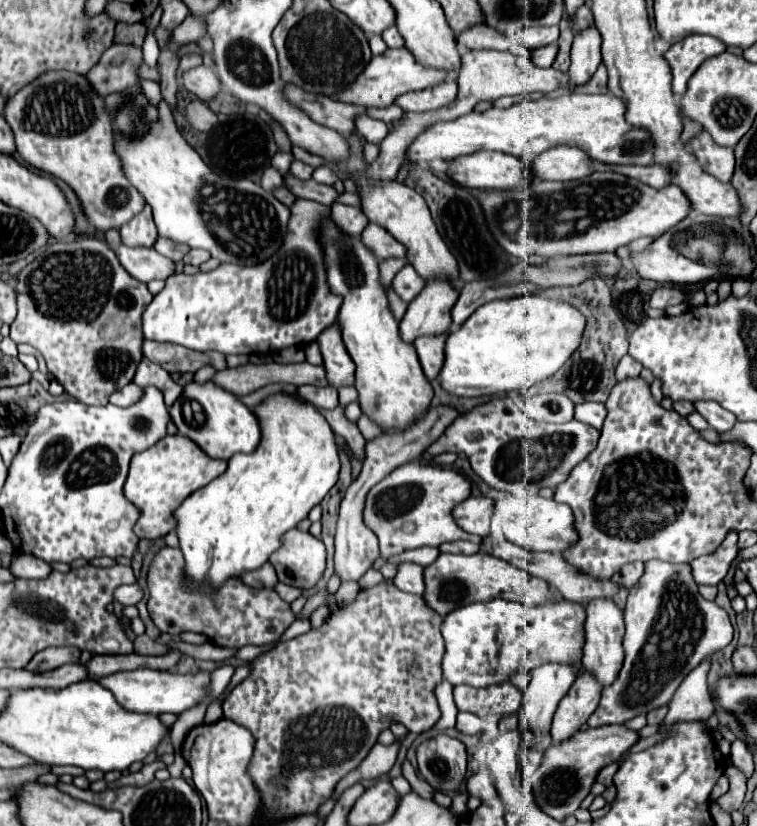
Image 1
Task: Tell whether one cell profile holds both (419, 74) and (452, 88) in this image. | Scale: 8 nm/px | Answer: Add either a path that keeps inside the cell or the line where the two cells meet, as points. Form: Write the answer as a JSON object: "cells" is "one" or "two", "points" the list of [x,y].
{"cells":"two","points":[[395,104],[396,99],[406,93],[435,87],[455,77]]}

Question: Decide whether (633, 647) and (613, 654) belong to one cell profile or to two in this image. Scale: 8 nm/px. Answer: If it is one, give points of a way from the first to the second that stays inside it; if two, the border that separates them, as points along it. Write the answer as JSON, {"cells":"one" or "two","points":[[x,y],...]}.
{"cells":"two","points":[[603,688],[610,686],[617,679],[618,673],[622,668],[625,655],[622,645],[625,633],[623,610]]}

